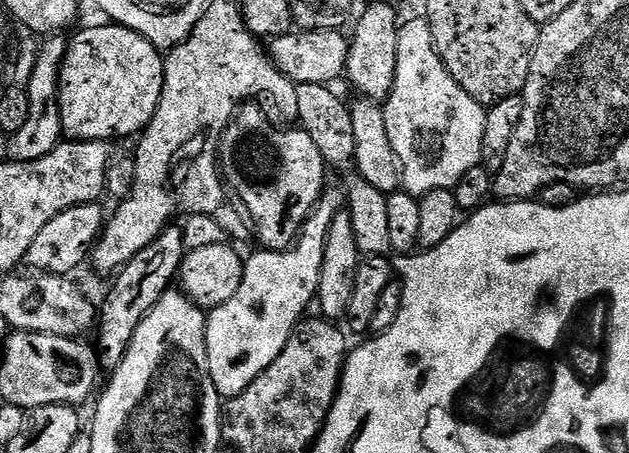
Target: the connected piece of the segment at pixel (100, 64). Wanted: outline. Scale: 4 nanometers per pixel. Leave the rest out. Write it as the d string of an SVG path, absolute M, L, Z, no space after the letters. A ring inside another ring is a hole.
M106 25L110 27L90 27L87 31L79 33L75 39L69 40L66 56L62 62L60 73L60 85L58 86L58 104L60 105L60 117L62 118L62 134L67 140L81 141L83 139L101 139L103 141L115 141L114 139L126 139L129 135L137 136L146 130L146 126L152 121L156 113L156 105L160 105L160 93L164 85L164 55L159 48L150 43L140 33L121 25Z

